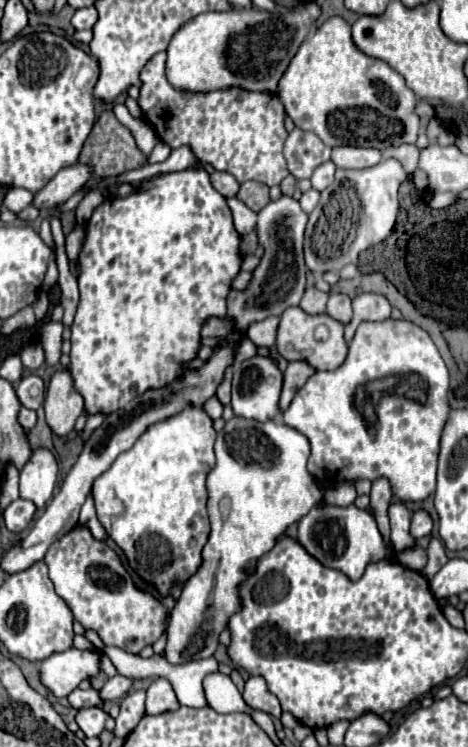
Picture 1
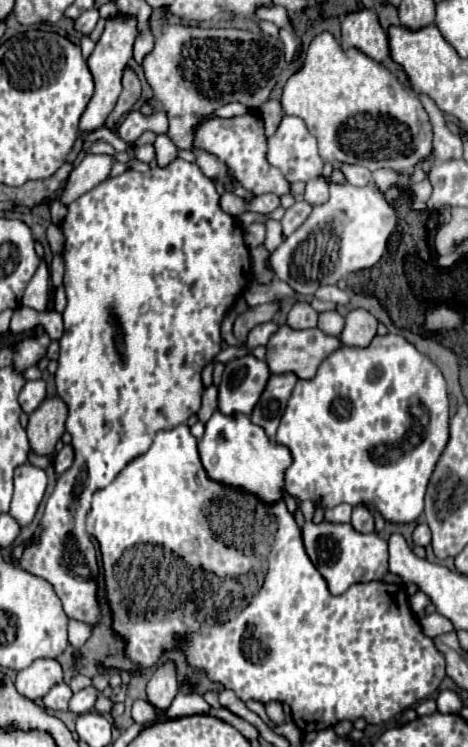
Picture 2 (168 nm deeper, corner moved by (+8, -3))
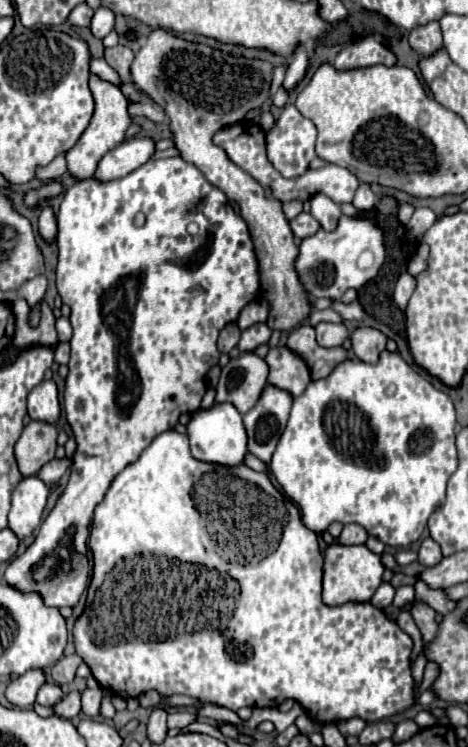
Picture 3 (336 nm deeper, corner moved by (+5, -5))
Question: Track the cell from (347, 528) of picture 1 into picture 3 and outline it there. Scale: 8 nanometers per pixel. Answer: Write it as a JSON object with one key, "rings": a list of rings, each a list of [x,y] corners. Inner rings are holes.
{"rings":[[[333,544],[325,552],[325,578],[323,578],[323,602],[327,606],[339,606],[347,602],[369,602],[381,584],[383,564],[377,554],[363,546],[341,546]]]}

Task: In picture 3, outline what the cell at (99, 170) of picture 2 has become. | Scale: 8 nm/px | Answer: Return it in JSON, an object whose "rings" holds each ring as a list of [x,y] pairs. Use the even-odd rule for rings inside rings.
{"rings":[[[131,138],[103,156],[103,160],[97,166],[95,178],[101,182],[123,178],[135,168],[143,166],[153,154],[155,154],[153,138]]]}

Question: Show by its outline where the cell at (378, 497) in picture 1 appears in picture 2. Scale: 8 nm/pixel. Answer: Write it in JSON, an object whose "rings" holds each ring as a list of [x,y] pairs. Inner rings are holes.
{"rings":[[[356,506],[352,512],[352,526],[358,532],[374,532],[374,516],[366,506]]]}

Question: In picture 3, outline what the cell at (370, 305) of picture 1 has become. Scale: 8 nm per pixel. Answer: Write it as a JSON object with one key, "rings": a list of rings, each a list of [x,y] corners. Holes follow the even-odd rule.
{"rings":[[[357,328],[351,336],[353,352],[359,360],[375,364],[379,360],[379,354],[385,350],[387,338],[375,330],[375,328]]]}

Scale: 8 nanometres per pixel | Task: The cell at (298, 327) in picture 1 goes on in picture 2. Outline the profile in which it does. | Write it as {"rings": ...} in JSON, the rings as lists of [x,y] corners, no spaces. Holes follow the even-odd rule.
{"rings":[[[282,324],[278,332],[270,338],[266,346],[266,362],[274,374],[294,372],[298,378],[312,378],[320,366],[320,362],[334,352],[342,342],[336,336],[324,334],[320,328],[308,328],[308,330],[292,330],[288,324]]]}

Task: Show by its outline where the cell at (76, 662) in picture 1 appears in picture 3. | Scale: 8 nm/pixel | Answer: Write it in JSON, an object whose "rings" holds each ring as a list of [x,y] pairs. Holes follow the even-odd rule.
{"rings":[[[29,670],[23,676],[15,678],[7,690],[5,690],[5,698],[19,708],[29,708],[35,702],[37,690],[41,688],[41,684],[45,682],[45,674],[41,670]]]}

